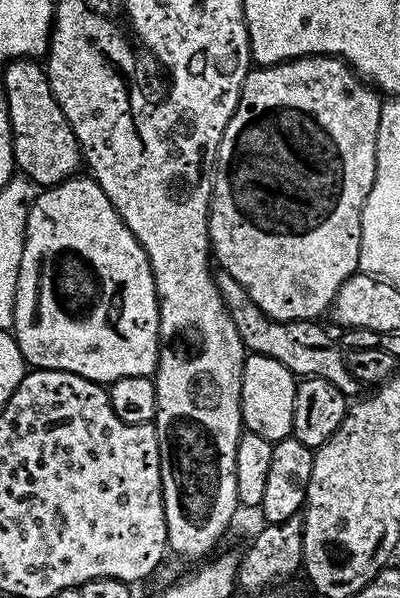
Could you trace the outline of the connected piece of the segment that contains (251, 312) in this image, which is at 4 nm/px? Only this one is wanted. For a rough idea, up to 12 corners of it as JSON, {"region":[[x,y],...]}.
{"region":[[229,273],[215,278],[248,353],[297,378],[361,392],[316,321],[275,321]]}

